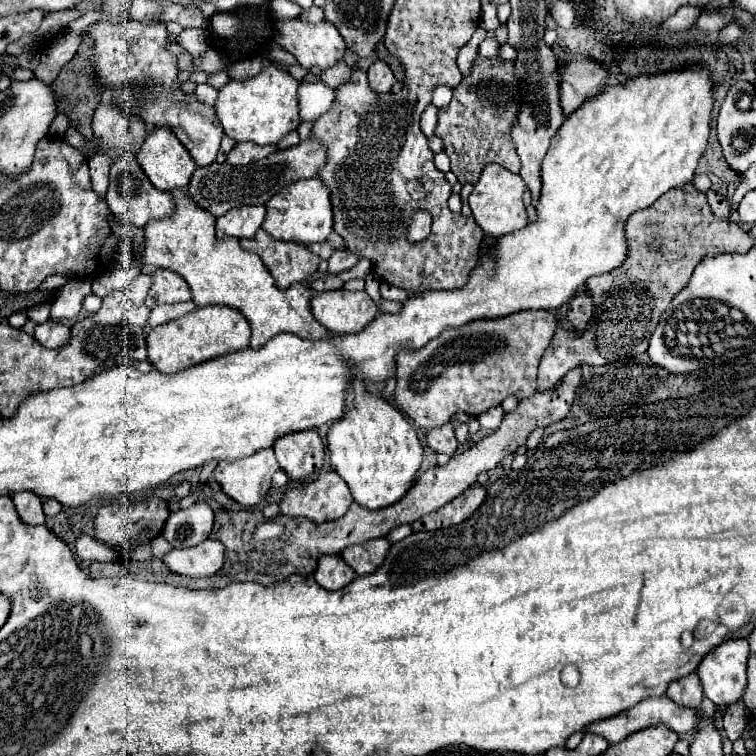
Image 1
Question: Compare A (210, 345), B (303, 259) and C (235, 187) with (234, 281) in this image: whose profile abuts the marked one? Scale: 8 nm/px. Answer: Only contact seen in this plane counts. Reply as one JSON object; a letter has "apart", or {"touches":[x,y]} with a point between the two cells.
{"A":{"touches":[235,309]},"B":{"touches":[266,267]},"C":{"touches":[200,205]}}

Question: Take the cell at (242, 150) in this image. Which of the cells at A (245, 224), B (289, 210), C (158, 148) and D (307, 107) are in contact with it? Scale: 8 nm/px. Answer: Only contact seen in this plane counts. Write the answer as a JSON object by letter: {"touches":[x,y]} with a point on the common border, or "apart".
{"A":"apart","B":"apart","C":"apart","D":"apart"}

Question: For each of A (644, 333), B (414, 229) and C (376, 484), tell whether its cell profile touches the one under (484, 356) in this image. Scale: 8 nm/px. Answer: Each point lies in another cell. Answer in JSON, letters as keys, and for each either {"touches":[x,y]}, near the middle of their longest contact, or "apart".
{"A":{"touches":[541,358]},"B":"apart","C":{"touches":[403,413]}}

